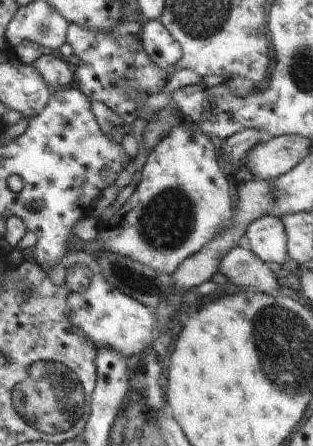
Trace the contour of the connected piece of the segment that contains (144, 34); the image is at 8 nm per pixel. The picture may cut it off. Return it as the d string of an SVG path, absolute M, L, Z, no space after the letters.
M147 21L141 27L141 45L147 51L149 59L163 71L167 67L175 67L181 57L181 49L177 41L163 29L159 21Z

